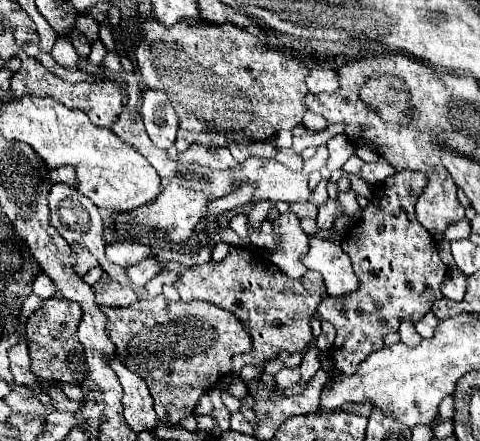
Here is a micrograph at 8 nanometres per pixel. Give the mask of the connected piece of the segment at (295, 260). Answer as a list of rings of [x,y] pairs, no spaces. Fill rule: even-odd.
[[[291,211],[279,213],[279,217],[273,221],[273,229],[281,239],[281,245],[271,253],[271,261],[289,277],[303,277],[307,269],[301,263],[301,257],[309,249],[309,237],[301,229],[297,215],[293,215]]]

